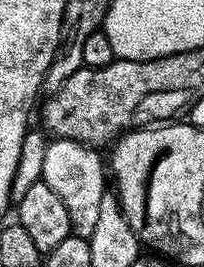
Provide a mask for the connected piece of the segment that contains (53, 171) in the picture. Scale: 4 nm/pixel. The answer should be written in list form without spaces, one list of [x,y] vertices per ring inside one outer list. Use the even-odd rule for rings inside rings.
[[[69,138],[53,139],[48,142],[42,166],[42,180],[48,187],[54,188],[58,200],[66,204],[70,216],[72,234],[78,238],[91,238],[98,224],[98,208],[102,208],[102,196],[106,192],[106,164],[99,156],[97,149],[84,143],[71,141]]]

